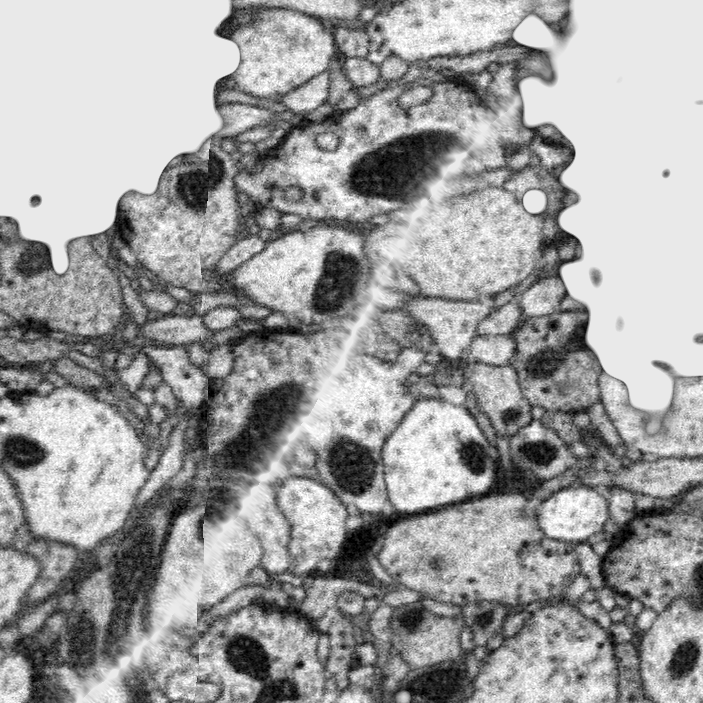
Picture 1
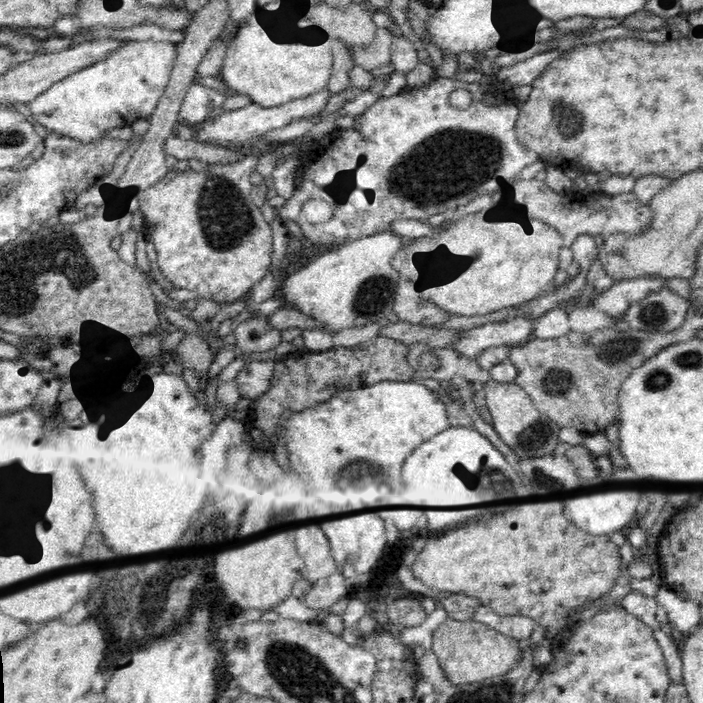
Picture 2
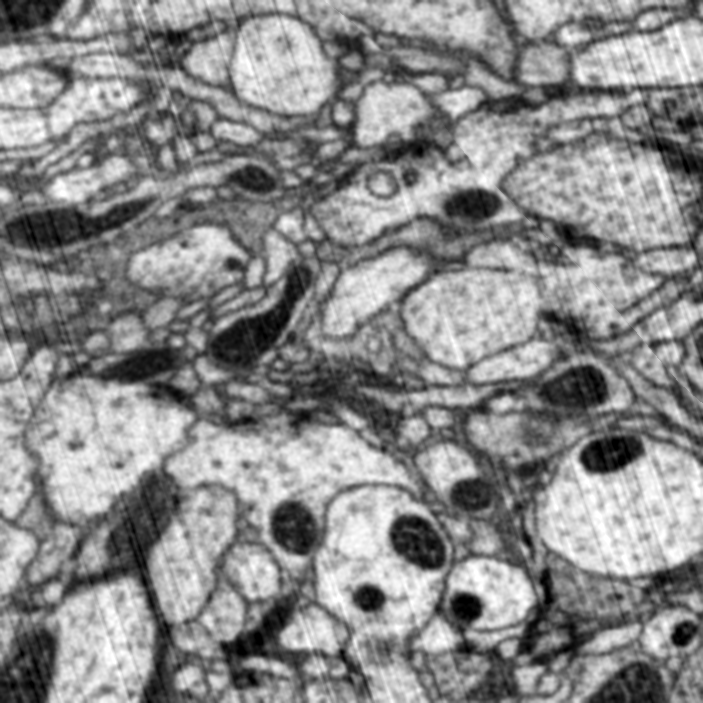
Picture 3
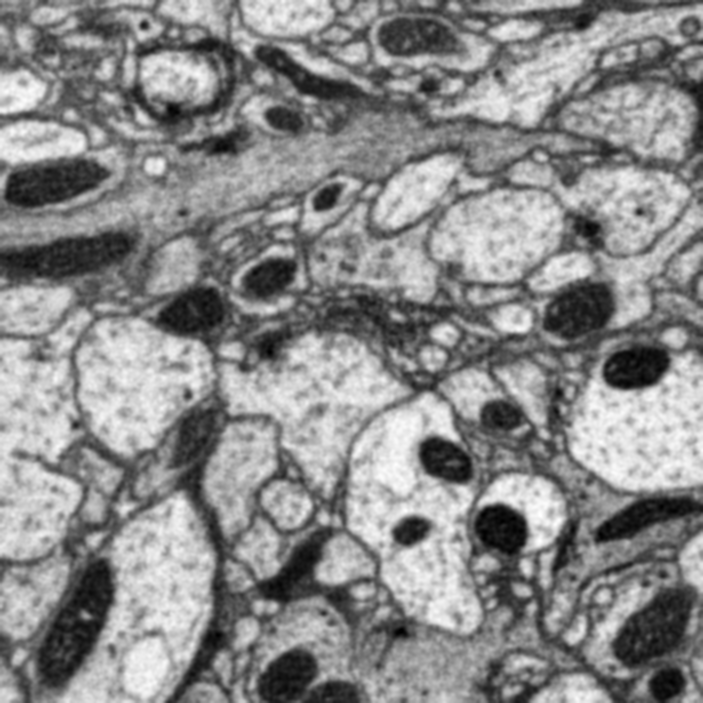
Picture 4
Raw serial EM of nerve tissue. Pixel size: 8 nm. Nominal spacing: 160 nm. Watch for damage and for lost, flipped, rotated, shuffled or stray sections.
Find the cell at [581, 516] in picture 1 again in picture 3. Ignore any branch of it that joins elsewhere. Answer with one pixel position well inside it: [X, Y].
[484, 592]

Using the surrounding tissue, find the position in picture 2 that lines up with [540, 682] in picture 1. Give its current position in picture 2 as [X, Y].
[594, 687]

